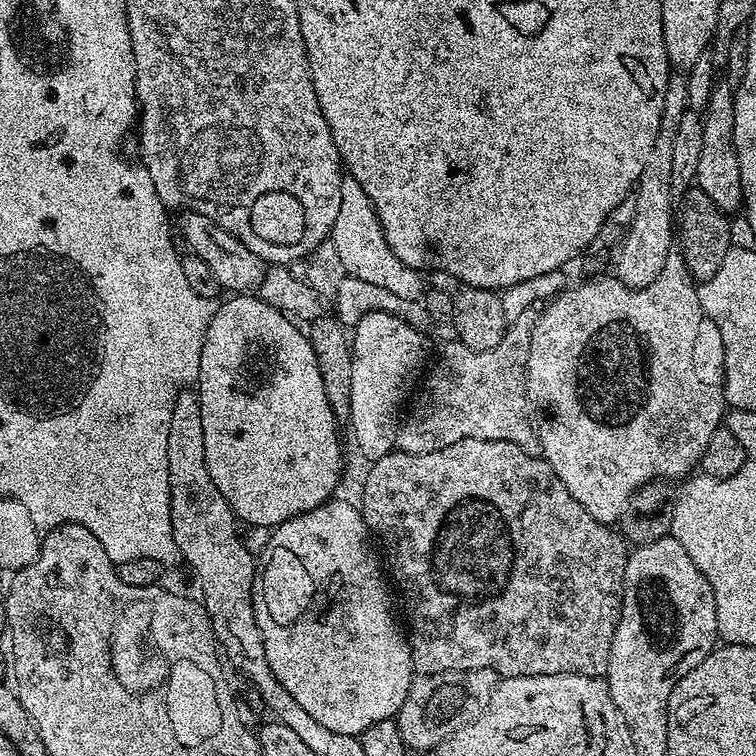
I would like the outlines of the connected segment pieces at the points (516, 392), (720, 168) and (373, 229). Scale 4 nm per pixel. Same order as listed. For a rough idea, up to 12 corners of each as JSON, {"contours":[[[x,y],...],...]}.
{"contours":[[[452,338],[427,369],[396,448],[478,438],[540,456],[530,348]],[[734,88],[703,109],[695,187],[725,214],[744,203],[734,146]],[[344,176],[330,239],[347,275],[419,300],[366,190]]]}

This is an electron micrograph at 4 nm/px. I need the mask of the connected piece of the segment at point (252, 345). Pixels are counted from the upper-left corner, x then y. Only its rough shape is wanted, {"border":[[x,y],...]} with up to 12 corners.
{"border":[[236,294],[204,335],[206,470],[237,521],[333,499],[307,335]]}

